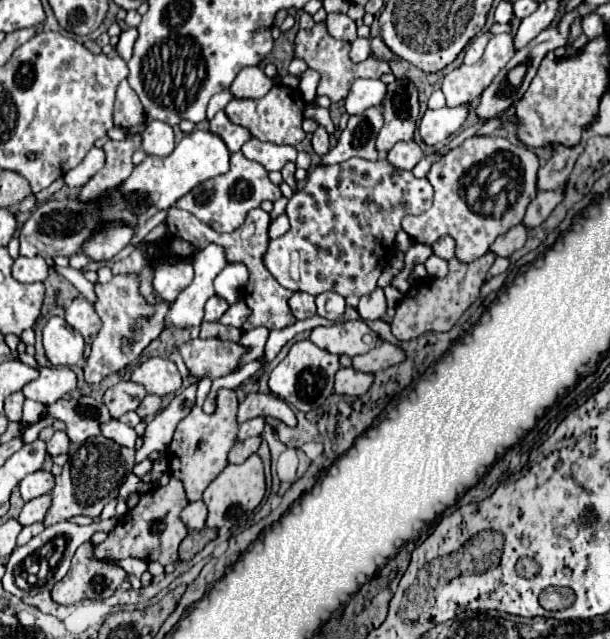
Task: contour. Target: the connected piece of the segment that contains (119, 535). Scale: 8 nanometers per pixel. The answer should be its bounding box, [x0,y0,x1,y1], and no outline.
[94,478,188,564]

